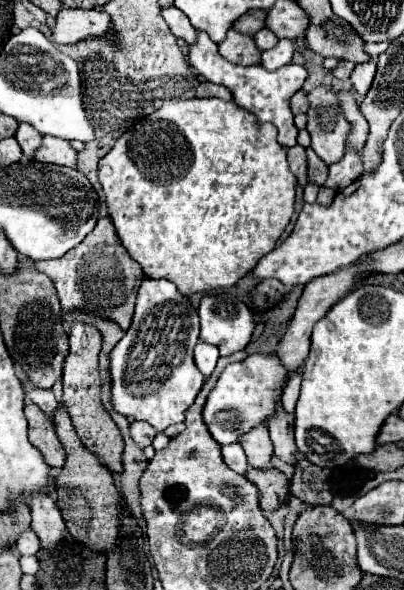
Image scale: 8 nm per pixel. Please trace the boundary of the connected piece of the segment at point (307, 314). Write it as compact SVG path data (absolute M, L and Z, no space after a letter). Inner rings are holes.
M355 264L353 266L347 266L343 270L337 270L333 274L327 274L327 276L319 276L319 278L313 278L307 286L305 286L305 292L301 294L299 298L299 306L293 314L293 320L289 324L289 330L285 334L285 338L279 342L277 346L277 356L279 360L285 364L285 368L289 370L289 376L297 370L297 366L303 364L303 360L307 358L309 354L309 340L311 340L311 332L313 332L313 326L327 314L327 310L339 302L343 296L347 296L351 292L351 288L355 286L357 282L357 268Z

